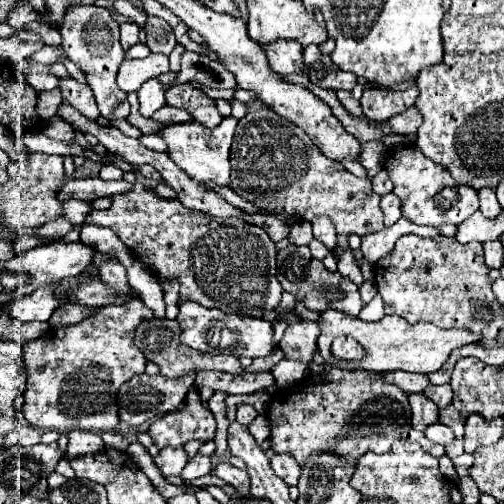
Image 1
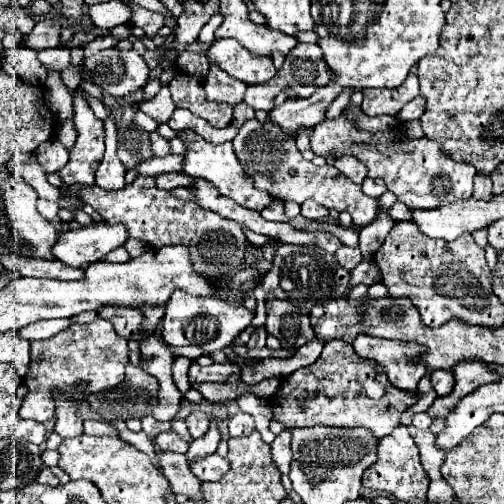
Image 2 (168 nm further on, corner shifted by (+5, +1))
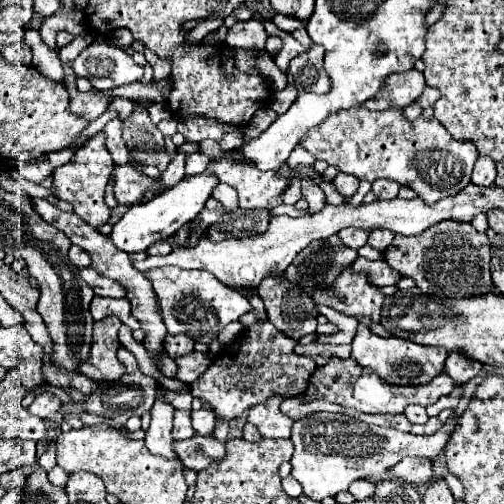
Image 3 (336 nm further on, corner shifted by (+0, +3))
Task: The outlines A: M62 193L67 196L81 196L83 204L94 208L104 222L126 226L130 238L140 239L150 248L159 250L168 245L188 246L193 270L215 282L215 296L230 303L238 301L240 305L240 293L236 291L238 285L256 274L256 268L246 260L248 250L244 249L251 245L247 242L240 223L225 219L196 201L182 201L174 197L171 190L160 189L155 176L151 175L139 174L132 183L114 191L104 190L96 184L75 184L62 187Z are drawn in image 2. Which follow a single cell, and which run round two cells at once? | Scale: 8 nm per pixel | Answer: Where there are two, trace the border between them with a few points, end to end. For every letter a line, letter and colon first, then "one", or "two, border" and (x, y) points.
A: one

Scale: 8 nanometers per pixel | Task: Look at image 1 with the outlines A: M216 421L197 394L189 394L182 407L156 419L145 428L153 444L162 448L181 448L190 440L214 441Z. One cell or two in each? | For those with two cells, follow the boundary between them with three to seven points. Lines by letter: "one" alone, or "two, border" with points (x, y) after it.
A: one

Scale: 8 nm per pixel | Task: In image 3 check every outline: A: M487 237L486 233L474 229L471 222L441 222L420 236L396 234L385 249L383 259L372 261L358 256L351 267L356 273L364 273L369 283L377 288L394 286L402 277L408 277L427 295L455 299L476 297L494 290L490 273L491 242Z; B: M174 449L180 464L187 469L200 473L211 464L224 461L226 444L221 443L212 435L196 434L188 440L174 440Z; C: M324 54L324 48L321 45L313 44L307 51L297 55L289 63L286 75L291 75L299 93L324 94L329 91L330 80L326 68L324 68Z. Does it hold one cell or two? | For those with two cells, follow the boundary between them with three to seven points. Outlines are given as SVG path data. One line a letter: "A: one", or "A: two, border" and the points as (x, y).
A: two, border (384, 257), (384, 260), (401, 277)
B: one
C: one

